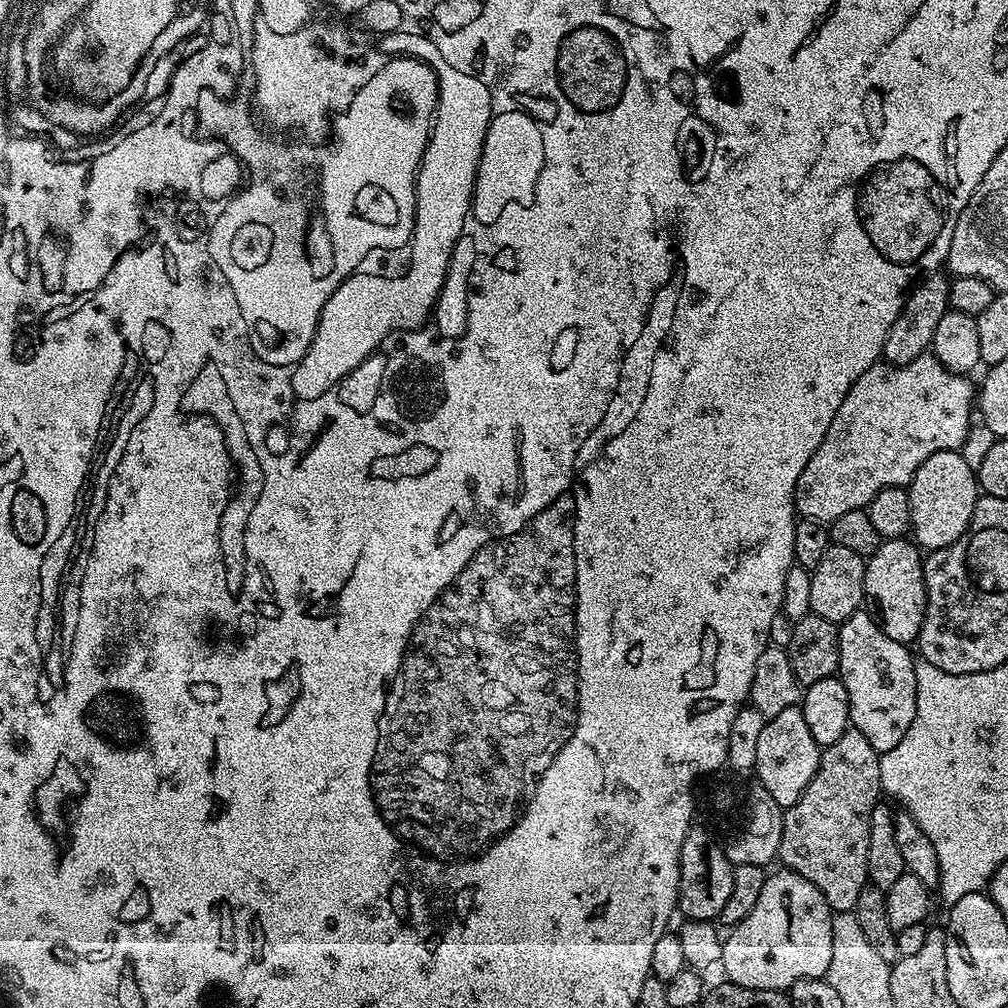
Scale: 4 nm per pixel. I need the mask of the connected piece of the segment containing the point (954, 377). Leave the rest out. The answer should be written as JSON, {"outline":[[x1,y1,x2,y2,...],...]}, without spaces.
{"outline":[[925,354,914,362,899,366,877,362,870,366,850,386,842,406,826,430,826,438,814,450,810,462,802,470,796,483,796,511,803,519,831,522,850,514,850,510,867,509,868,504,883,488,903,488,911,485,914,474,926,458,935,452,960,450,974,423,974,384,967,375,949,372,938,358]]}

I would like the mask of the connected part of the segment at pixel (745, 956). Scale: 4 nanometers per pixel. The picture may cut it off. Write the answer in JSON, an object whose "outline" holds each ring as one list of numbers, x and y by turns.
{"outline":[[787,870,779,871,769,875,754,910,723,937,720,964,728,975,727,983,784,992,803,980,827,977,830,954,834,954,834,913,814,882]]}

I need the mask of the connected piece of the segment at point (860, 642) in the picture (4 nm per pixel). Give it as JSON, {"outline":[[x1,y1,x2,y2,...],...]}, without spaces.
{"outline":[[867,610,855,612,846,618,840,629,840,681,846,686,846,694,850,694,851,727,862,730,866,742,874,746,876,752,894,750,902,738,906,738,906,730,910,730,910,722,914,722,916,713,916,660,911,656,909,645,894,642,878,626,878,622]]}

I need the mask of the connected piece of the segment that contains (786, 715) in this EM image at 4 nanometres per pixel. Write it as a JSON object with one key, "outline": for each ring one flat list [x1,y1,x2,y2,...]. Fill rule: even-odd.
{"outline":[[800,707,782,710,782,714,774,714,774,718,765,720,762,726,762,734,758,737,755,779,780,808,787,810,802,798,806,786,810,786,810,778,814,778,818,770,821,751,820,744,814,742,810,729,806,727,806,714,802,714]]}

